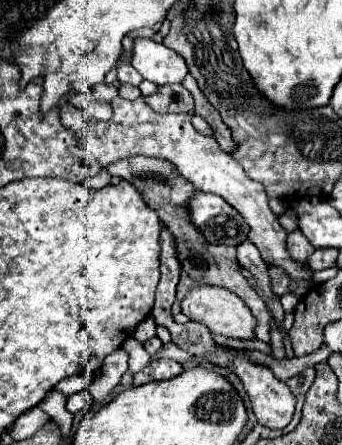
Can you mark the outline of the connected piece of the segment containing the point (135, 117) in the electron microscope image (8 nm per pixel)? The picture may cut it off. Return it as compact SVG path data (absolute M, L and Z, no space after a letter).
M142 95L134 101L116 97L112 101L112 109L114 109L112 119L100 121L70 103L62 103L60 119L62 119L64 127L72 129L78 135L78 141L82 143L82 147L86 151L90 151L102 167L108 167L110 163L116 163L116 161L122 161L122 159L128 159L134 155L166 159L166 161L174 163L178 167L180 175L184 179L188 179L198 191L214 193L214 195L220 195L222 199L226 199L250 225L248 239L256 245L262 259L268 265L282 267L292 277L292 283L296 285L294 295L296 297L304 295L304 279L310 277L310 269L306 269L300 263L294 263L286 255L286 231L278 223L278 217L270 211L268 197L266 197L262 183L252 181L244 173L242 165L238 165L230 153L226 153L218 147L214 137L200 135L192 127L188 113L158 115L152 111L152 107L144 101Z

